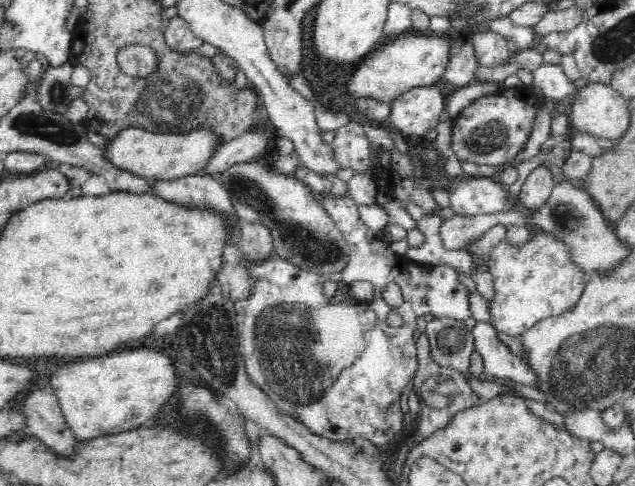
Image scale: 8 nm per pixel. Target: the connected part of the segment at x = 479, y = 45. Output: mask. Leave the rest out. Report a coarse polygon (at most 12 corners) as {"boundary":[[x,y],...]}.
{"boundary":[[491,31],[470,43],[478,64],[502,67],[513,56]]}

